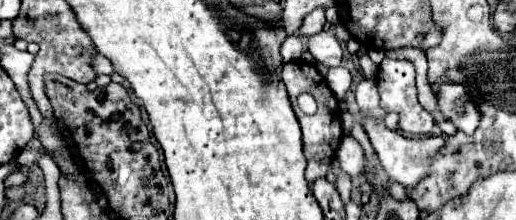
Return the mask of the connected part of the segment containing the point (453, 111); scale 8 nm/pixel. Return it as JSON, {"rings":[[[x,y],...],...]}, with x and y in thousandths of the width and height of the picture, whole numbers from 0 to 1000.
{"rings":[[[857,382],[849,482],[860,509],[860,527],[903,609],[915,609],[930,555],[926,500],[919,482],[919,455],[903,427],[899,391],[884,382]]]}

